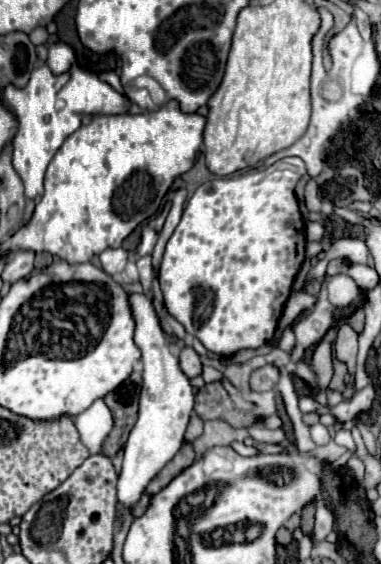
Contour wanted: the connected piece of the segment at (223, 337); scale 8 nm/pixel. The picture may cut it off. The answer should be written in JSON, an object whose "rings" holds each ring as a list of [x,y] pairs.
{"rings":[[[291,156],[269,168],[205,182],[187,202],[181,222],[167,242],[159,282],[167,312],[179,320],[187,332],[199,338],[209,352],[233,356],[239,350],[261,348],[271,342],[291,294],[295,274],[305,260],[305,222],[295,198],[295,186],[303,174],[303,160]]]}

